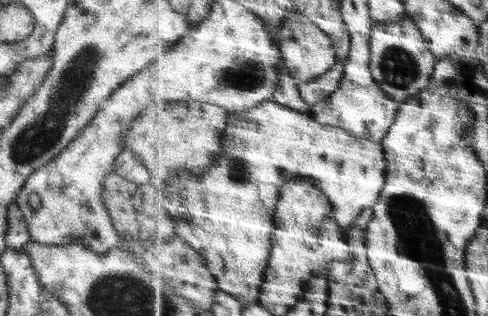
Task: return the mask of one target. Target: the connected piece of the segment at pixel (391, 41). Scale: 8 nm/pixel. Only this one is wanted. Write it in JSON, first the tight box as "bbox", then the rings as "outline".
{"bbox":[370,16,438,103],"outline":[[[408,16],[399,22],[375,22],[371,33],[370,69],[379,87],[399,103],[414,97],[431,85],[438,64],[430,43],[419,30],[418,23]]]}

